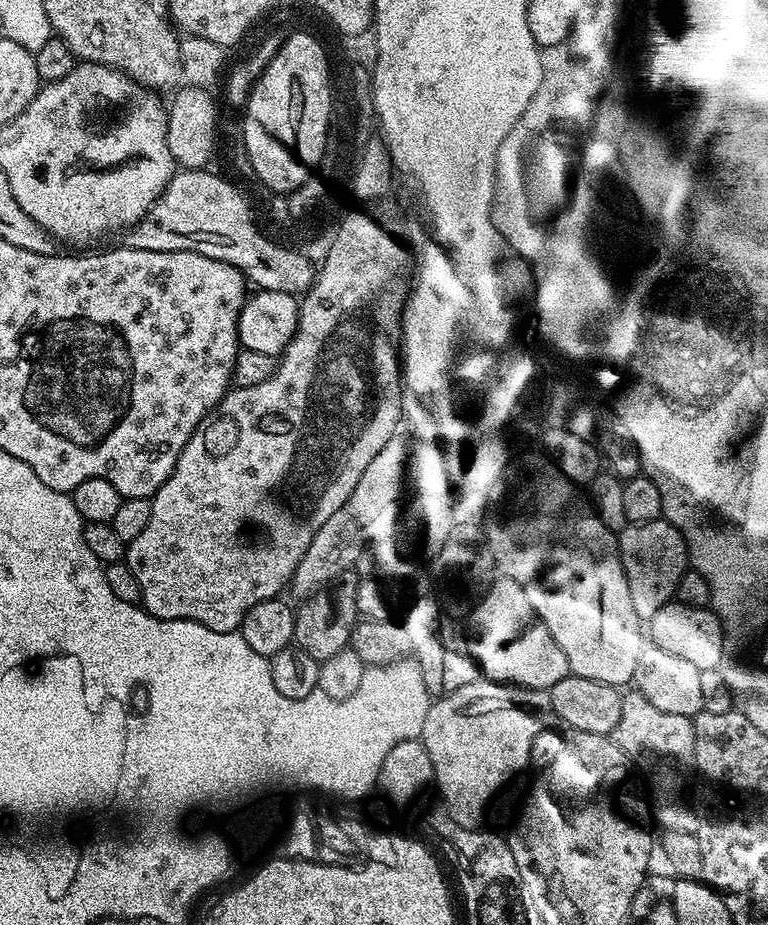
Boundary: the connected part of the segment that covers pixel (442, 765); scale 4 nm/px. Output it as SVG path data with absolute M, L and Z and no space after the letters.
M477 678L466 686L458 686L458 690L435 697L429 703L419 739L432 767L434 788L440 791L440 796L444 799L443 807L448 817L458 822L458 826L480 828L492 799L511 782L512 775L523 764L525 766L529 763L532 750L537 747L538 741L545 735L543 732L552 722L554 723L554 715L549 693L533 688L517 688L514 684L497 684L494 680Z

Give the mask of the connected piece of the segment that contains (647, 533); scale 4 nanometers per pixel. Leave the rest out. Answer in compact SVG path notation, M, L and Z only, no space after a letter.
M663 518L651 520L649 524L628 524L621 527L619 532L620 565L630 592L630 606L637 620L647 622L677 595L680 578L686 568L686 549L680 533Z

